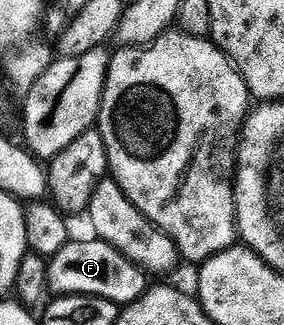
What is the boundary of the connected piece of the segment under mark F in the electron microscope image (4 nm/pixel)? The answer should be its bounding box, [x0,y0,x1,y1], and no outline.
[48,240,147,304]

